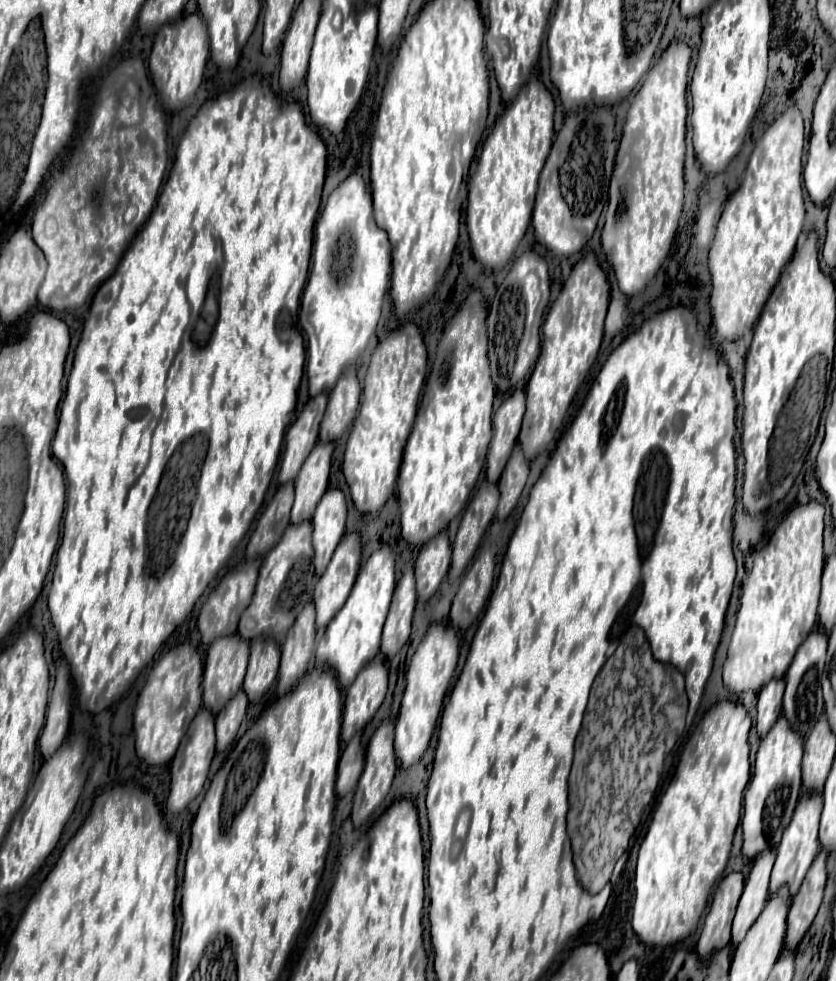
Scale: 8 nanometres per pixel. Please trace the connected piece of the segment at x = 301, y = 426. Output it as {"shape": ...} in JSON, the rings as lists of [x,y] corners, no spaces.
{"shape":[[[317,394],[315,398],[309,398],[297,420],[285,432],[285,450],[281,456],[281,472],[279,472],[281,484],[285,484],[287,480],[295,480],[301,464],[315,446],[325,406],[327,406],[327,394]]]}

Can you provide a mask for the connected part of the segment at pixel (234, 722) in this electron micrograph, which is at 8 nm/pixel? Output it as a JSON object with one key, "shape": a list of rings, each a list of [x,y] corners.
{"shape":[[[239,690],[233,696],[233,702],[229,702],[229,706],[225,706],[225,710],[221,710],[221,714],[217,714],[215,730],[217,730],[217,750],[219,752],[225,750],[235,740],[235,734],[245,716],[247,704],[249,704],[247,694],[243,690]]]}

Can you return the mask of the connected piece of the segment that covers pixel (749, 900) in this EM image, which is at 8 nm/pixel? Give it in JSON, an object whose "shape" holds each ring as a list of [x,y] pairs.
{"shape":[[[767,850],[761,852],[751,864],[751,872],[745,878],[745,888],[733,920],[733,936],[731,936],[733,946],[745,936],[745,932],[751,928],[751,924],[757,920],[757,916],[763,910],[763,904],[769,894],[769,874],[773,868],[773,860],[775,860],[775,852]]]}

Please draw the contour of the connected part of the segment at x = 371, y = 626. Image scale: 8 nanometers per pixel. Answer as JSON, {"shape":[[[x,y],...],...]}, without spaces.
{"shape":[[[385,544],[371,554],[371,558],[361,566],[355,586],[343,604],[343,608],[329,622],[323,640],[317,644],[317,662],[327,664],[337,672],[337,680],[347,688],[365,662],[377,656],[381,648],[381,630],[387,618],[389,602],[395,588],[395,556]]]}

